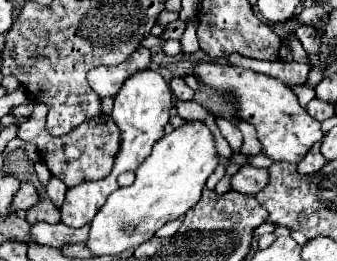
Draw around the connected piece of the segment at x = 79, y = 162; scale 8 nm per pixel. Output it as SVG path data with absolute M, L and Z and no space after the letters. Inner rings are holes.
M42 104L34 106L34 112L20 124L18 138L32 142L38 148L40 160L48 166L48 170L60 178L66 186L76 186L86 180L100 180L106 178L112 170L114 156L120 146L120 130L112 118L92 118L90 122L82 122L82 126L74 128L70 134L54 138L48 134L44 124L44 110Z

